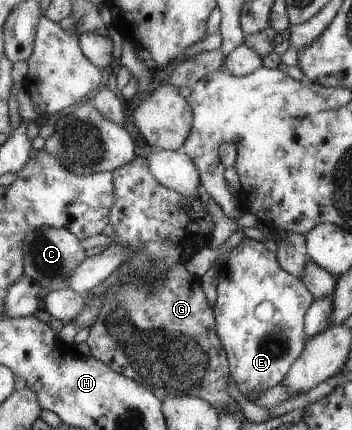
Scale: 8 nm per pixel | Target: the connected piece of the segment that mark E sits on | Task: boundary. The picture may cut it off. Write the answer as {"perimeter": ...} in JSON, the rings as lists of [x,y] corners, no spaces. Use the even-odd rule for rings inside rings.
{"perimeter":[[[243,236],[239,244],[228,251],[226,260],[219,269],[213,315],[216,334],[220,336],[220,342],[228,352],[230,377],[245,399],[252,402],[260,391],[279,384],[288,373],[289,366],[303,353],[304,343],[308,339],[304,331],[304,315],[312,303],[312,292],[299,277],[291,275],[280,266],[276,255],[268,251],[263,242]],[[263,301],[269,301],[273,307],[273,314],[269,319],[258,319],[253,312]]]}

